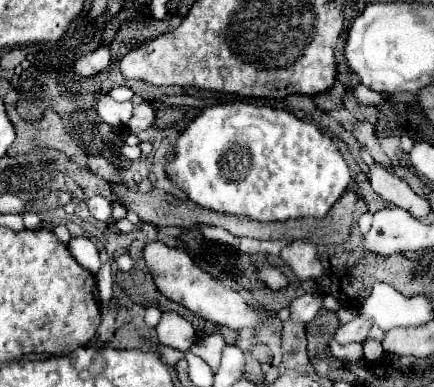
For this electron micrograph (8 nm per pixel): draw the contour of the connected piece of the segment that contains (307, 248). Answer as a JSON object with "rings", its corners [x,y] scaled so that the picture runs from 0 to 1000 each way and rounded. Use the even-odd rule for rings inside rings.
{"rings":[[[673,623],[673,633],[659,633],[645,659],[691,726],[728,726],[747,711],[742,680],[728,659],[728,638],[710,623]]]}

